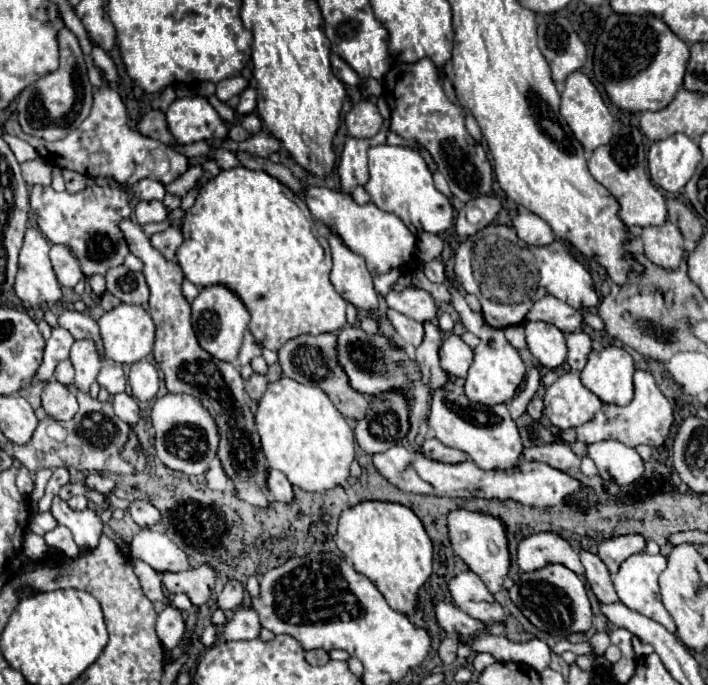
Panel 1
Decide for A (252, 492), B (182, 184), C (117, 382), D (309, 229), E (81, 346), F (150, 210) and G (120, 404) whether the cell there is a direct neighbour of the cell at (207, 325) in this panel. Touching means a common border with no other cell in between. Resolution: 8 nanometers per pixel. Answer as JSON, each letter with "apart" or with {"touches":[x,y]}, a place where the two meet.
{"A":{"touches":[199,342]},"B":"apart","C":"apart","D":{"touches":[235,295]},"E":"apart","F":"apart","G":"apart"}

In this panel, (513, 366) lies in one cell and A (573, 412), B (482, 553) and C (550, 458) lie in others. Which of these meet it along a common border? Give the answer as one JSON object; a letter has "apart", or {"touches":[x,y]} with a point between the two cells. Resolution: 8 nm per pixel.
{"A":"apart","B":"apart","C":"apart"}

